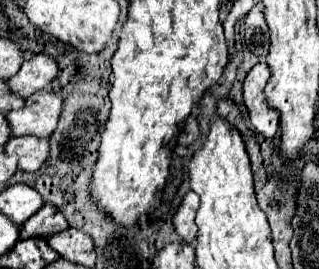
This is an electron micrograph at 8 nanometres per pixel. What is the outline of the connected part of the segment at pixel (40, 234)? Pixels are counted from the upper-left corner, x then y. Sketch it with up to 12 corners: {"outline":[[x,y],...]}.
{"outline":[[44,204],[20,238],[48,238],[68,222],[52,204]]}

